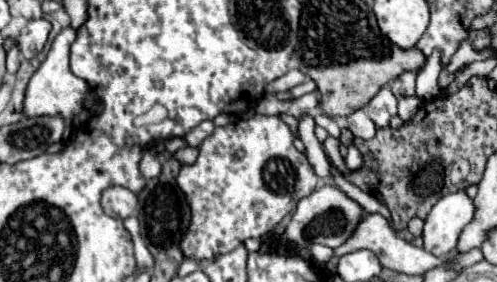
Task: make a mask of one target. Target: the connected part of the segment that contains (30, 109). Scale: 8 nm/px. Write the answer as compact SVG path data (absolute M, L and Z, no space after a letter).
M66 27L58 33L54 39L46 61L38 67L38 71L32 75L26 99L24 99L24 115L26 117L40 117L40 115L60 115L64 121L72 121L80 111L84 109L84 99L90 93L90 87L84 79L76 77L70 71L70 45L76 39L76 31L72 27Z

